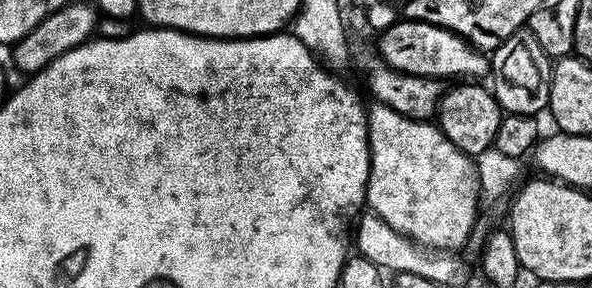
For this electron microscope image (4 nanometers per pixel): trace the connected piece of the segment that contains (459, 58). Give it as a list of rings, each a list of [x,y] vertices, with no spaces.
[[[399,20],[381,31],[379,38],[382,39],[376,45],[377,53],[394,70],[402,70],[405,74],[424,74],[428,78],[439,80],[466,74],[462,76],[478,80],[488,70],[488,58],[483,51],[475,50],[465,38],[445,30],[443,26],[433,26],[431,22]]]

